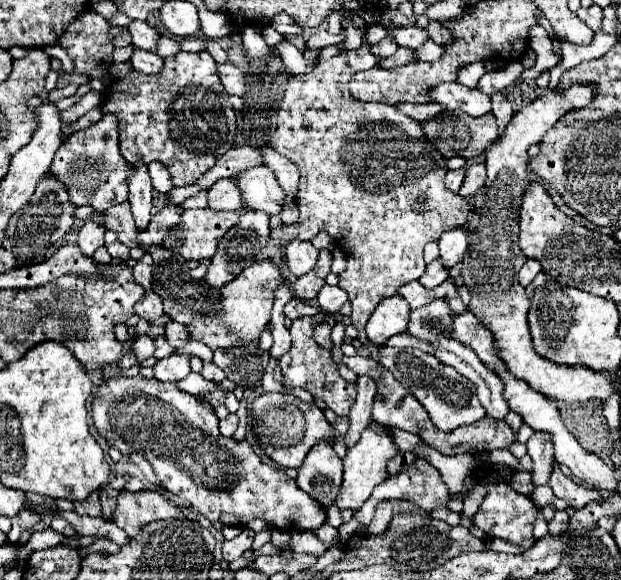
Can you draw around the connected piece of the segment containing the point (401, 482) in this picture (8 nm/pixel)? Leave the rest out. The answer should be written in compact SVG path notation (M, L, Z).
M415 459L407 469L403 469L395 477L389 477L379 487L375 487L369 501L354 513L349 522L342 524L338 528L338 541L345 542L350 535L358 532L361 527L367 527L371 523L371 519L373 519L377 505L384 499L407 499L407 501L413 501L415 505L419 505L423 511L433 511L437 507L447 507L449 501L451 501L451 493L449 493L449 487L445 485L441 473L431 463L427 463L425 459Z

